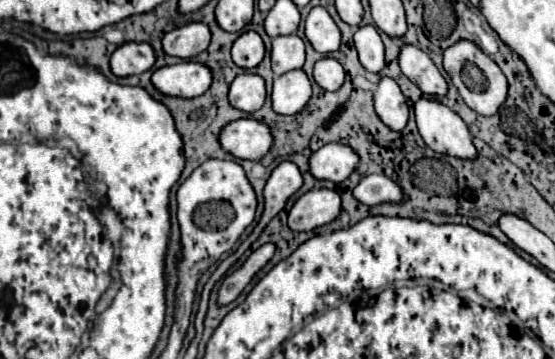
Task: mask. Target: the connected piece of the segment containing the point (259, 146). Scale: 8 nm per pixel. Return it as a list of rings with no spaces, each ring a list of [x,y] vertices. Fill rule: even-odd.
[[[249,117],[227,123],[219,131],[219,143],[227,153],[231,153],[237,159],[257,161],[269,151],[273,137],[269,135],[269,127]]]

